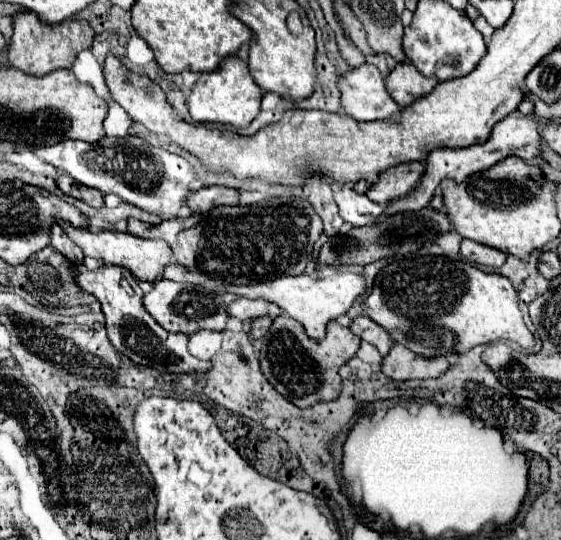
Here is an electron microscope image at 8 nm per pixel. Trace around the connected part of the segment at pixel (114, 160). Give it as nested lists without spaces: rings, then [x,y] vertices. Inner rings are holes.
[[[105,136],[103,140],[93,144],[81,140],[63,140],[47,148],[37,148],[35,154],[53,164],[57,170],[67,172],[83,186],[97,188],[103,194],[117,194],[131,206],[137,206],[149,214],[163,214],[167,218],[175,218],[181,208],[187,206],[187,198],[191,196],[189,184],[197,180],[195,168],[181,154],[151,146],[139,136]]]

